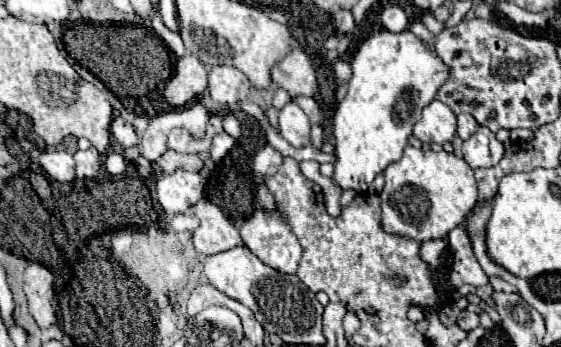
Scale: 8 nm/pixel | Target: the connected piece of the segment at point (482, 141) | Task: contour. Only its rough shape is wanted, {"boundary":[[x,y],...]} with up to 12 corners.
{"boundary":[[487,127],[463,141],[463,157],[473,169],[495,167],[503,157]]}

